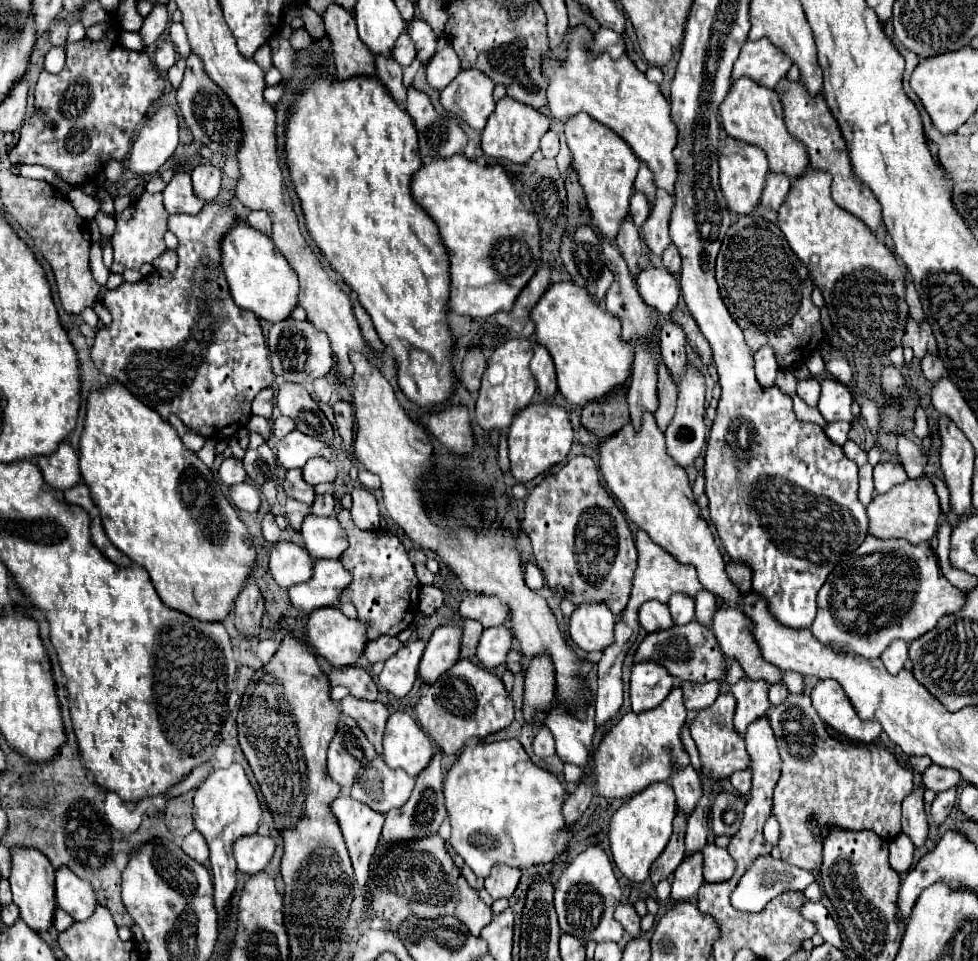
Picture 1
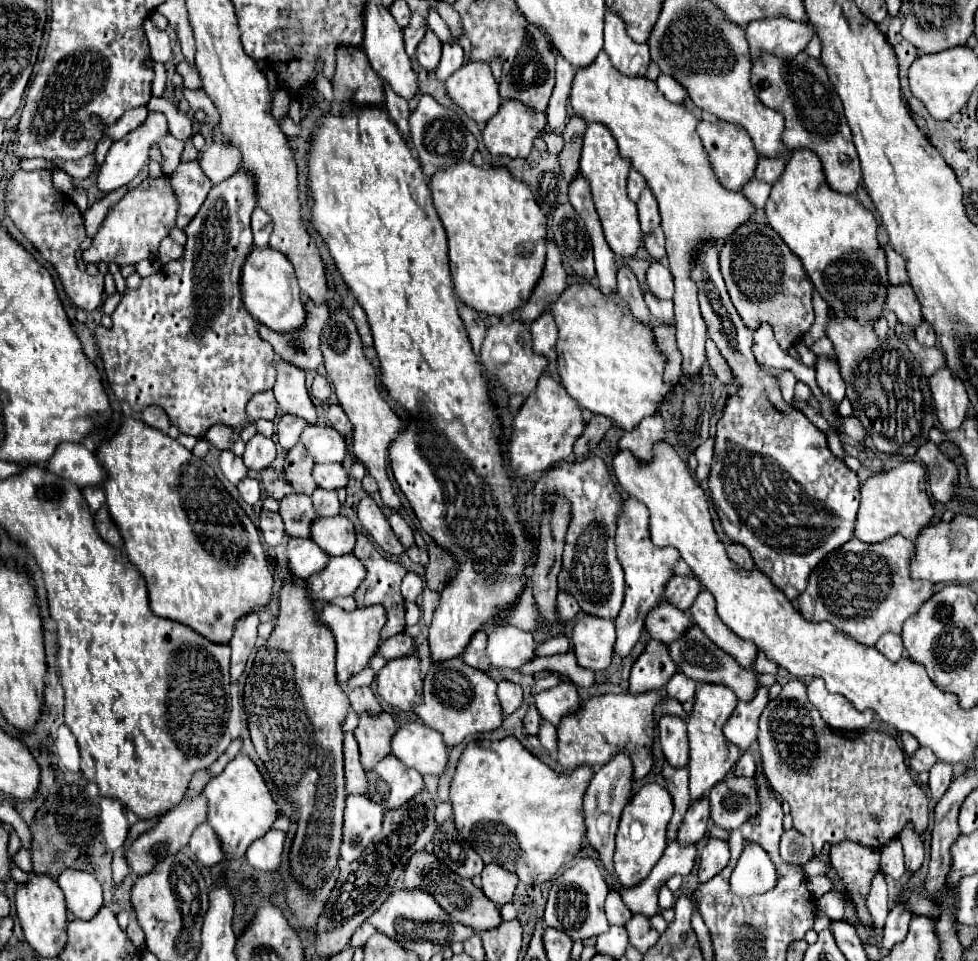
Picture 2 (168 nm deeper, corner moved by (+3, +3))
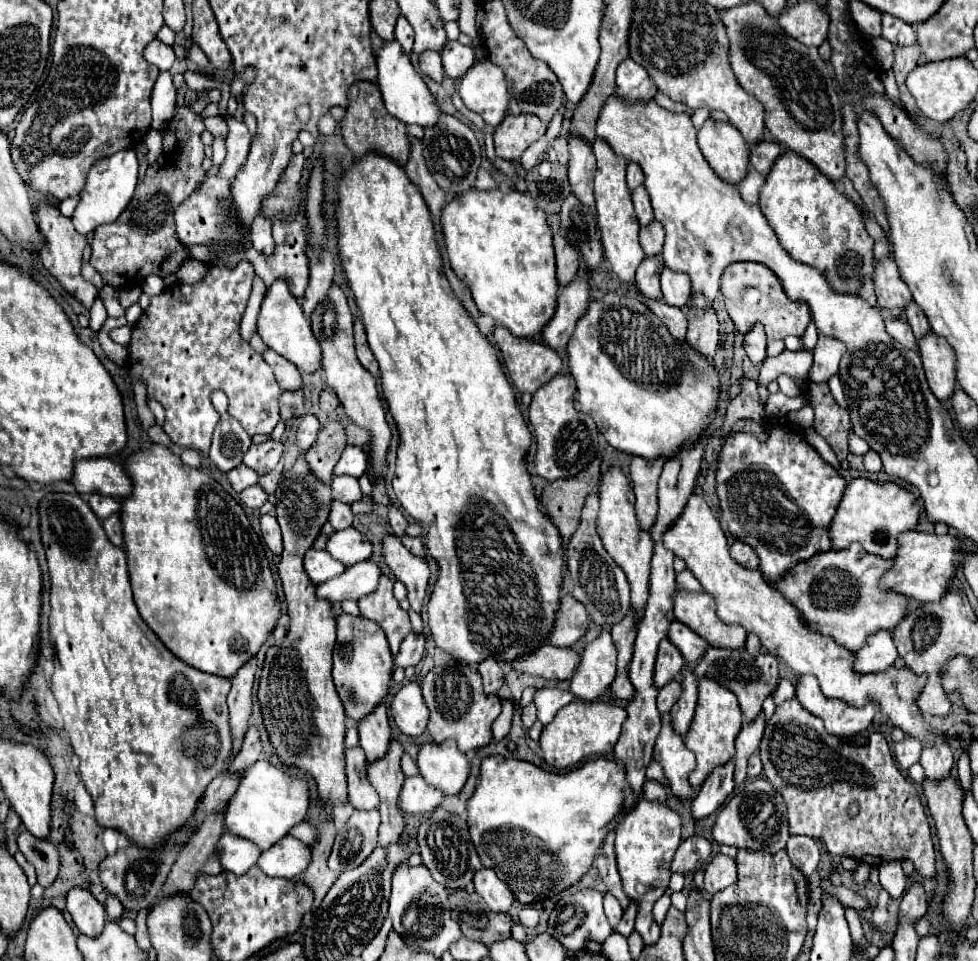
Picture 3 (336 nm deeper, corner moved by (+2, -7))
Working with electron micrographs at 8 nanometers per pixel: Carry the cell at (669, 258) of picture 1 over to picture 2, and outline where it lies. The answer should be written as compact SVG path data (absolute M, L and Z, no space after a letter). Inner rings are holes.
M655 229L651 235L647 235L645 239L645 249L649 251L649 255L657 261L665 259L667 251L665 251L665 235L663 235L663 229Z

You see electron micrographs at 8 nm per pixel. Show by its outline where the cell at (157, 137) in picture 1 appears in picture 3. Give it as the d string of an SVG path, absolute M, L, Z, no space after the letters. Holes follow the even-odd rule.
M132 149L118 151L94 163L88 171L88 179L84 183L84 189L80 191L80 201L72 215L72 223L76 231L82 235L90 235L96 227L104 223L114 223L132 199L132 193L136 187L136 175L138 175L138 163L136 163L136 157L132 155Z

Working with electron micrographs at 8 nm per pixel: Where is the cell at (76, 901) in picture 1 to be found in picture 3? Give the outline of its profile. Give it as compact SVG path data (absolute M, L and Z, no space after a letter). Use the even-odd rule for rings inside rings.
M84 889L68 891L66 909L70 911L74 925L80 929L80 933L88 937L96 937L104 931L106 909L96 901L96 897L90 891Z

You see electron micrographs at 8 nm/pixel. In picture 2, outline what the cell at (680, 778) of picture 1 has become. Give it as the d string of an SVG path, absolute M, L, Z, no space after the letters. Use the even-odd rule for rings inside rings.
M663 715L659 721L659 741L667 763L675 769L687 767L689 763L689 739L687 725L679 717Z

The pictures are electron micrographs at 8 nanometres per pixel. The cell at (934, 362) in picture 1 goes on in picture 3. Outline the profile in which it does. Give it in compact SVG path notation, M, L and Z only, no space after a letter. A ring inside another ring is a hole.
M910 303L904 309L904 313L906 313L906 319L908 319L908 323L910 323L910 327L912 327L916 337L922 337L922 335L926 335L930 331L928 319L926 319L926 315L920 311L920 307L916 303Z

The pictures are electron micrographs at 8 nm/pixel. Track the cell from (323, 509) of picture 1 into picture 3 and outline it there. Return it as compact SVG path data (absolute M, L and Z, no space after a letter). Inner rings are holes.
M334 501L332 503L332 511L330 511L330 523L332 523L332 527L336 531L348 529L348 527L352 527L352 521L354 521L354 515L350 511L350 505Z

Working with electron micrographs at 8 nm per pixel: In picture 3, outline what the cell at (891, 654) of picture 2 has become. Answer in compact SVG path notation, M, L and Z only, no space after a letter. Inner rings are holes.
M876 631L876 635L868 637L868 643L860 651L856 651L854 659L854 671L856 673L884 673L894 659L898 657L898 651L894 647L894 641L888 631Z

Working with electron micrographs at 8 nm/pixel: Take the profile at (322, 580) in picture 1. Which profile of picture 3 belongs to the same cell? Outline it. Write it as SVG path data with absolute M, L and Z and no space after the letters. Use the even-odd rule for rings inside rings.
M372 559L360 561L348 567L342 575L318 585L318 597L328 599L332 603L346 601L346 599L358 601L360 597L376 591L380 575L382 575L382 569L378 567L376 561Z

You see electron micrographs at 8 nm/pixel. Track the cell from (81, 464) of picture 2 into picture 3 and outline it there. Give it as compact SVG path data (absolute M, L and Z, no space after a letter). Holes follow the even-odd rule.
M82 459L76 463L72 485L80 495L100 493L126 499L132 493L132 481L124 465L112 459Z

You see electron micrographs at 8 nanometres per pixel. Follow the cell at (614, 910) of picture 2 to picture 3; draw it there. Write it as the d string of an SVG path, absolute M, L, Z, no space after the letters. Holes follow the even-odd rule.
M604 893L604 911L606 911L606 917L612 927L616 927L616 923L622 919L622 913L624 913L620 903L610 893Z

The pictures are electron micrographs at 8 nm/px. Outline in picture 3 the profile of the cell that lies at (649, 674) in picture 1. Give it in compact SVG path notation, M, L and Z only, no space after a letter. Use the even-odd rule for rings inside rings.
M668 637L660 641L658 657L656 657L656 669L654 669L654 683L656 687L664 687L668 681L674 679L676 673L680 673L684 667L684 657Z

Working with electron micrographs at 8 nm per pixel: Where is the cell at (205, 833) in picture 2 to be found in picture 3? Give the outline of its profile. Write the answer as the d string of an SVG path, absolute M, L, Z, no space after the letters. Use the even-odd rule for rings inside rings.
M228 831L220 837L216 851L222 861L222 867L226 871L232 871L234 875L244 875L252 865L256 865L256 859L262 853L252 841L240 839L238 835L232 835Z

